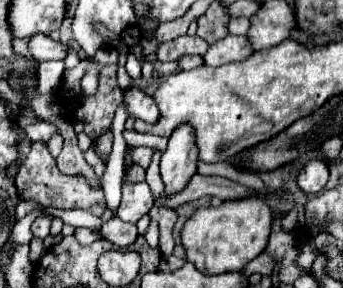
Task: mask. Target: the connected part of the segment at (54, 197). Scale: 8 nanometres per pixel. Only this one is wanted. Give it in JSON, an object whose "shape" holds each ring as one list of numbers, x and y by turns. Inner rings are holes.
{"shape":[[34,142,32,152,28,158,22,162,18,174,16,174,16,188,18,196,24,200,34,200,42,204,44,208,60,208,60,210,70,210,70,208,84,208,92,212,94,216,102,216,106,208,106,198,102,186,92,186,84,176,66,176,58,170,54,156,48,150,46,142]]}

